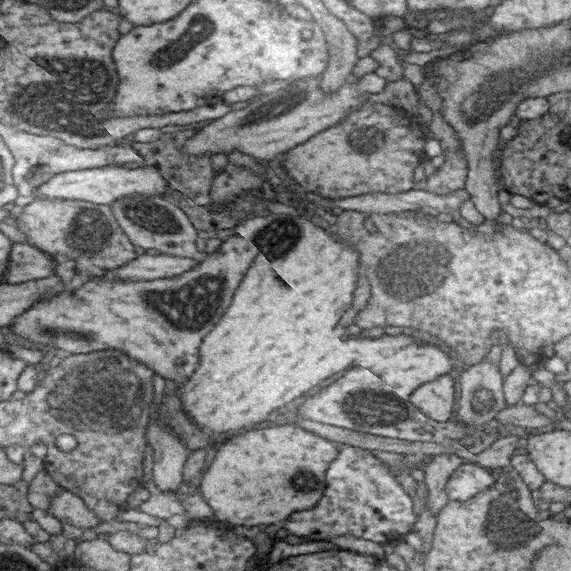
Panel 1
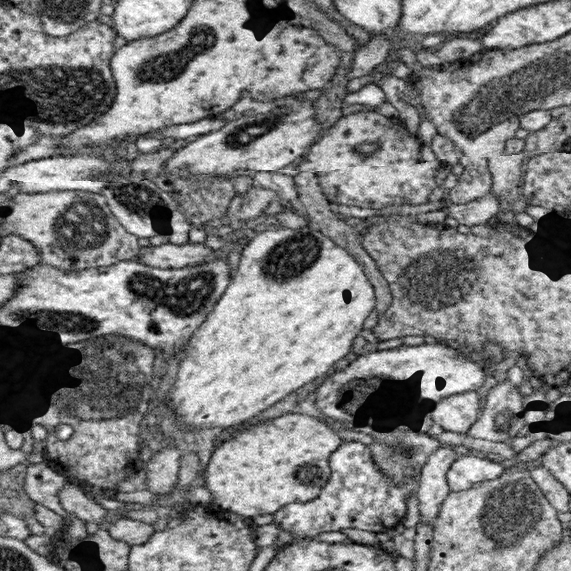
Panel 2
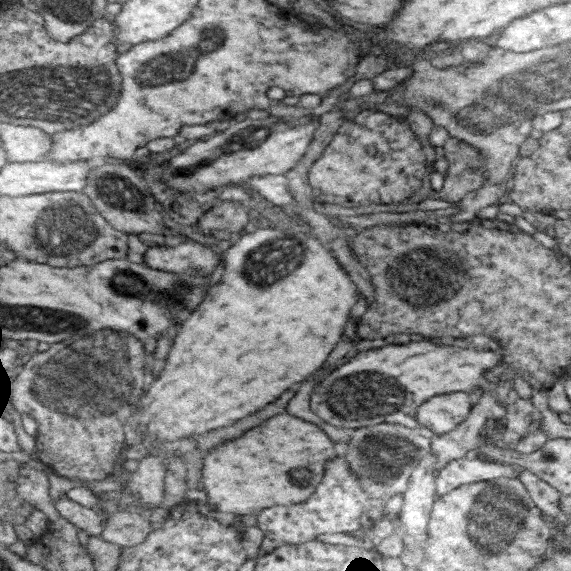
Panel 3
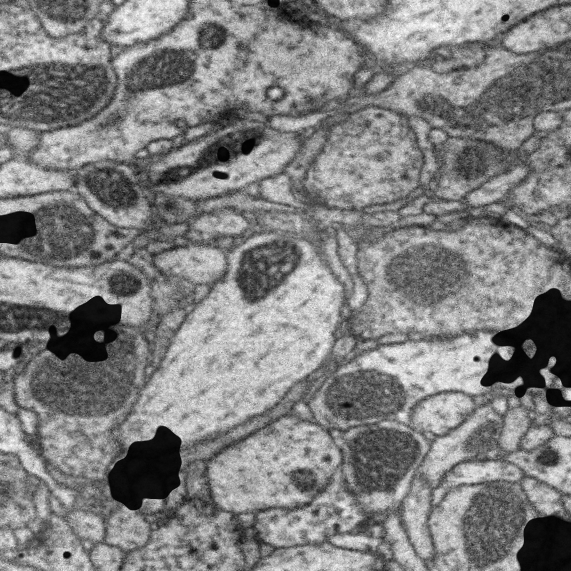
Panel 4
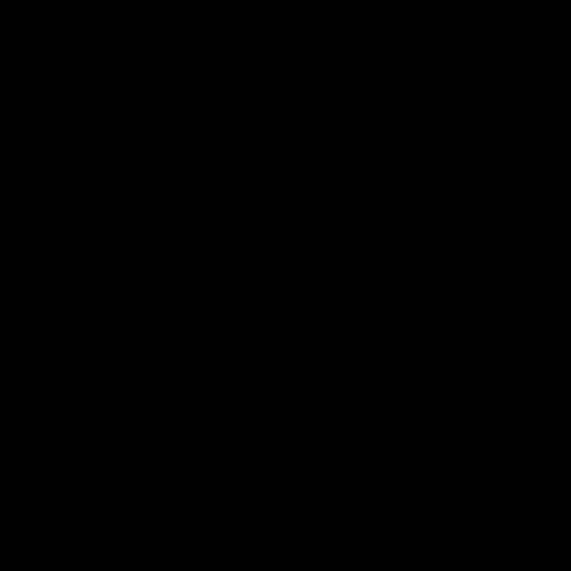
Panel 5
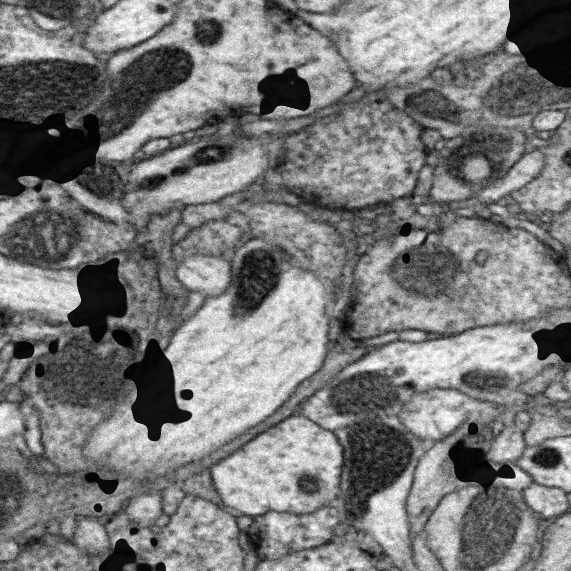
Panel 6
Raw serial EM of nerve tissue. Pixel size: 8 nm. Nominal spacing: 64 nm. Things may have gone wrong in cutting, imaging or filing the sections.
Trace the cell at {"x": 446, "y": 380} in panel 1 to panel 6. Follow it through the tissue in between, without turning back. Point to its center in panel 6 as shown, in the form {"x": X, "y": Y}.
{"x": 433, "y": 414}

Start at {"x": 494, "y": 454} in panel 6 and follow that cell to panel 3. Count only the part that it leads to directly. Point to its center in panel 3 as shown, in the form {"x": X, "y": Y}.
{"x": 519, "y": 414}

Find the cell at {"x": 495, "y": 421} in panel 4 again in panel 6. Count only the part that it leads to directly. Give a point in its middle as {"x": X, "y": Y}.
{"x": 445, "y": 469}

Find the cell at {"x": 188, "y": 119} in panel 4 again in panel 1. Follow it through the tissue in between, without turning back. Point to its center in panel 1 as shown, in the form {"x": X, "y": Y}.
{"x": 229, "y": 37}

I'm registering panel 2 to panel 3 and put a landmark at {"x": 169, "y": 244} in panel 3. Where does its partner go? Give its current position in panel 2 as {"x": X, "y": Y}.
{"x": 180, "y": 244}

